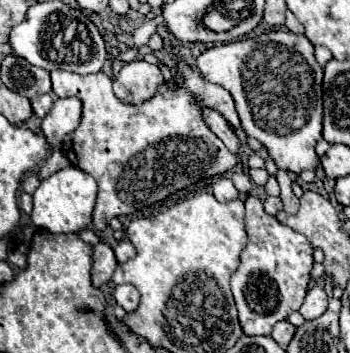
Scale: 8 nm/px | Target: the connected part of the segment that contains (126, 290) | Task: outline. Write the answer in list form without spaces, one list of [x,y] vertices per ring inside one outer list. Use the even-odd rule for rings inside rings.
[[[117,285],[113,291],[113,297],[115,297],[117,305],[121,305],[127,313],[135,311],[135,307],[139,305],[139,291],[131,285]]]

